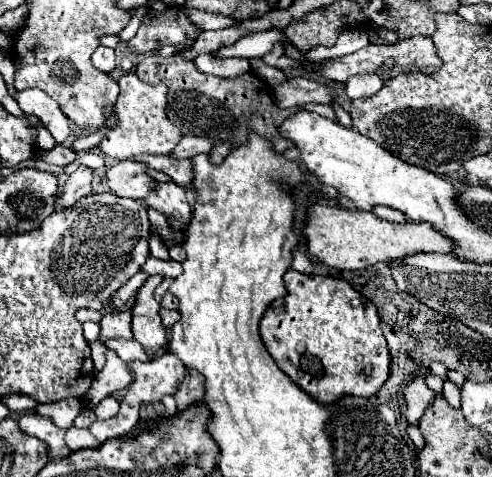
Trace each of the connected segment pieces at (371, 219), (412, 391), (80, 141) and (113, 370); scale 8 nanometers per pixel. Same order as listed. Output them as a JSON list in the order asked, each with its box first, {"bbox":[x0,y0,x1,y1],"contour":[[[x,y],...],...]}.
[{"bbox":[305,204,455,270],"contour":[[[315,204],[309,210],[309,222],[305,226],[305,238],[309,254],[321,260],[329,268],[337,270],[361,270],[377,262],[393,262],[419,252],[451,254],[455,242],[433,228],[429,222],[387,222],[373,212],[365,210],[343,210],[325,204]]]},{"bbox":[405,376,433,424],"contour":[[[415,376],[405,386],[405,404],[407,404],[407,422],[417,424],[423,416],[427,404],[431,402],[433,390],[425,384],[423,376]]]},{"bbox":[73,130,107,152],"contour":[[[95,130],[95,132],[91,132],[89,136],[81,136],[81,138],[77,138],[77,140],[75,140],[73,150],[75,150],[75,152],[91,150],[91,148],[95,148],[95,146],[103,140],[103,136],[105,136],[105,134],[107,134],[107,130]]]},{"bbox":[85,350,133,408],"contour":[[[107,350],[107,364],[95,376],[89,392],[85,394],[85,408],[95,408],[101,402],[101,398],[127,388],[131,380],[133,376],[129,372],[129,366],[113,350]]]}]

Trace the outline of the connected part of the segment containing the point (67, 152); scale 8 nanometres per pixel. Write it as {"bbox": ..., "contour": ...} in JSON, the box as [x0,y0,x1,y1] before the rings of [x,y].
{"bbox":[45,146,77,166],"contour":[[[55,146],[53,150],[49,150],[49,152],[45,154],[45,162],[55,164],[55,166],[67,166],[67,164],[71,164],[75,158],[77,158],[77,154],[75,154],[71,148],[67,148],[67,146]]]}

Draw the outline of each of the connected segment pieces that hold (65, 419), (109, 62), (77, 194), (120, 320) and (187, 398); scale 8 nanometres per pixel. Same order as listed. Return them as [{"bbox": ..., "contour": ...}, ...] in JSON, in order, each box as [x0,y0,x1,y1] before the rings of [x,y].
[{"bbox":[35,398,83,428],"contour":[[[63,398],[59,402],[39,404],[35,408],[37,414],[49,416],[55,424],[59,424],[59,428],[71,428],[75,416],[79,416],[81,410],[83,410],[83,400],[81,398]]]},{"bbox":[93,46,115,74],"contour":[[[99,46],[93,54],[93,66],[97,70],[103,70],[105,74],[109,74],[115,68],[115,52],[107,46]]]},{"bbox":[57,166,93,210],"contour":[[[79,166],[69,178],[67,182],[63,184],[63,190],[59,194],[59,200],[57,200],[57,210],[59,208],[69,208],[73,206],[77,200],[81,200],[83,196],[91,194],[91,180],[93,180],[93,170],[87,168],[87,166]]]},{"bbox":[99,310,131,344],"contour":[[[131,310],[121,312],[121,314],[105,314],[103,320],[99,322],[101,332],[99,332],[99,342],[105,344],[109,338],[131,338]]]},{"bbox":[175,370,205,410],"contour":[[[187,370],[185,380],[181,382],[179,390],[175,392],[175,400],[177,400],[177,408],[185,410],[191,404],[201,402],[205,394],[205,378],[197,372],[197,370]]]}]

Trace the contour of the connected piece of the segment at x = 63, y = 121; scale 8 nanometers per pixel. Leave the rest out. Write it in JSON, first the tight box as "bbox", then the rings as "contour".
{"bbox":[9,90,69,144],"contour":[[[29,90],[29,92],[19,92],[19,96],[15,96],[15,92],[9,92],[21,106],[21,110],[25,114],[37,116],[51,132],[51,136],[55,138],[55,144],[65,144],[69,138],[69,120],[67,116],[61,112],[61,108],[43,92],[43,90]]]}

